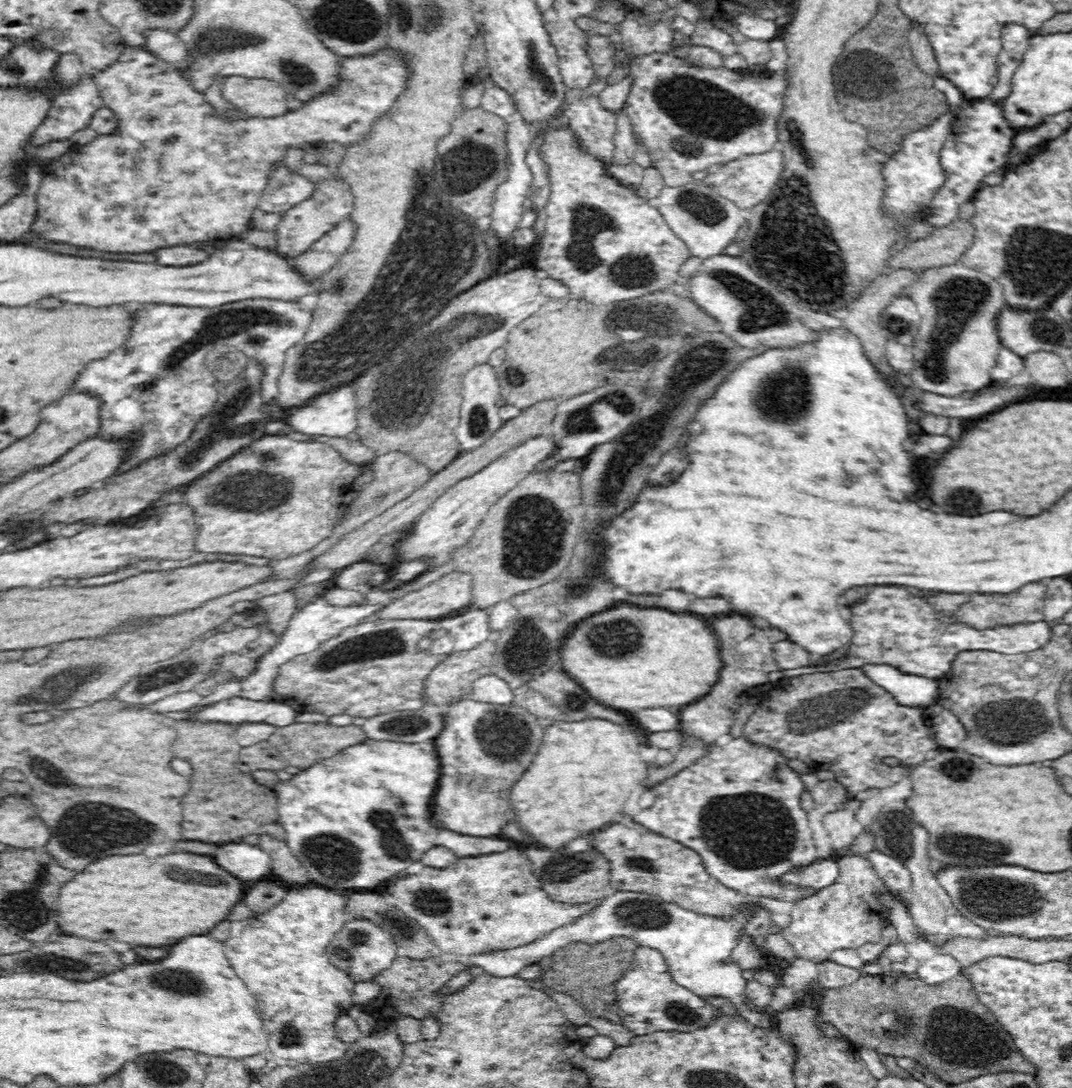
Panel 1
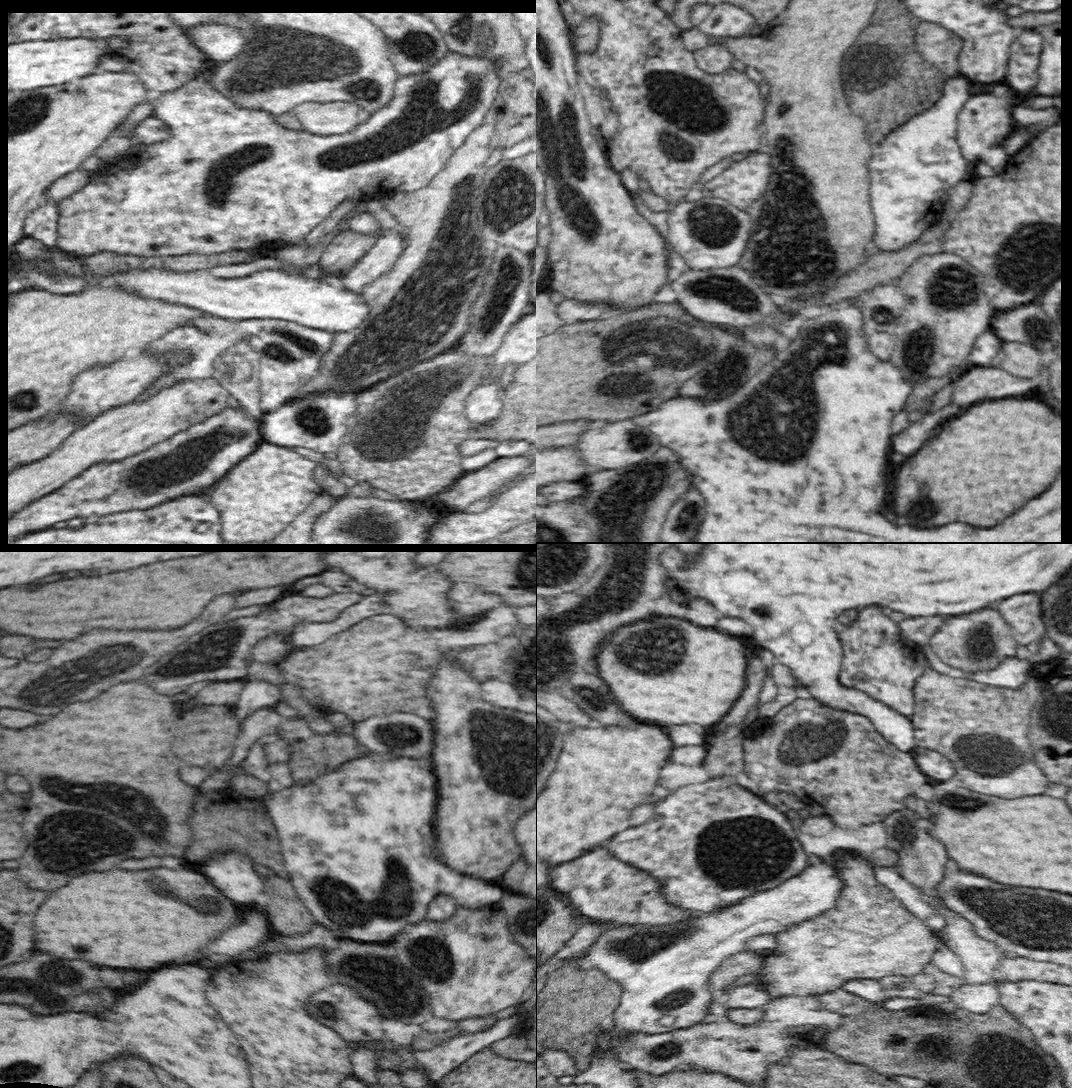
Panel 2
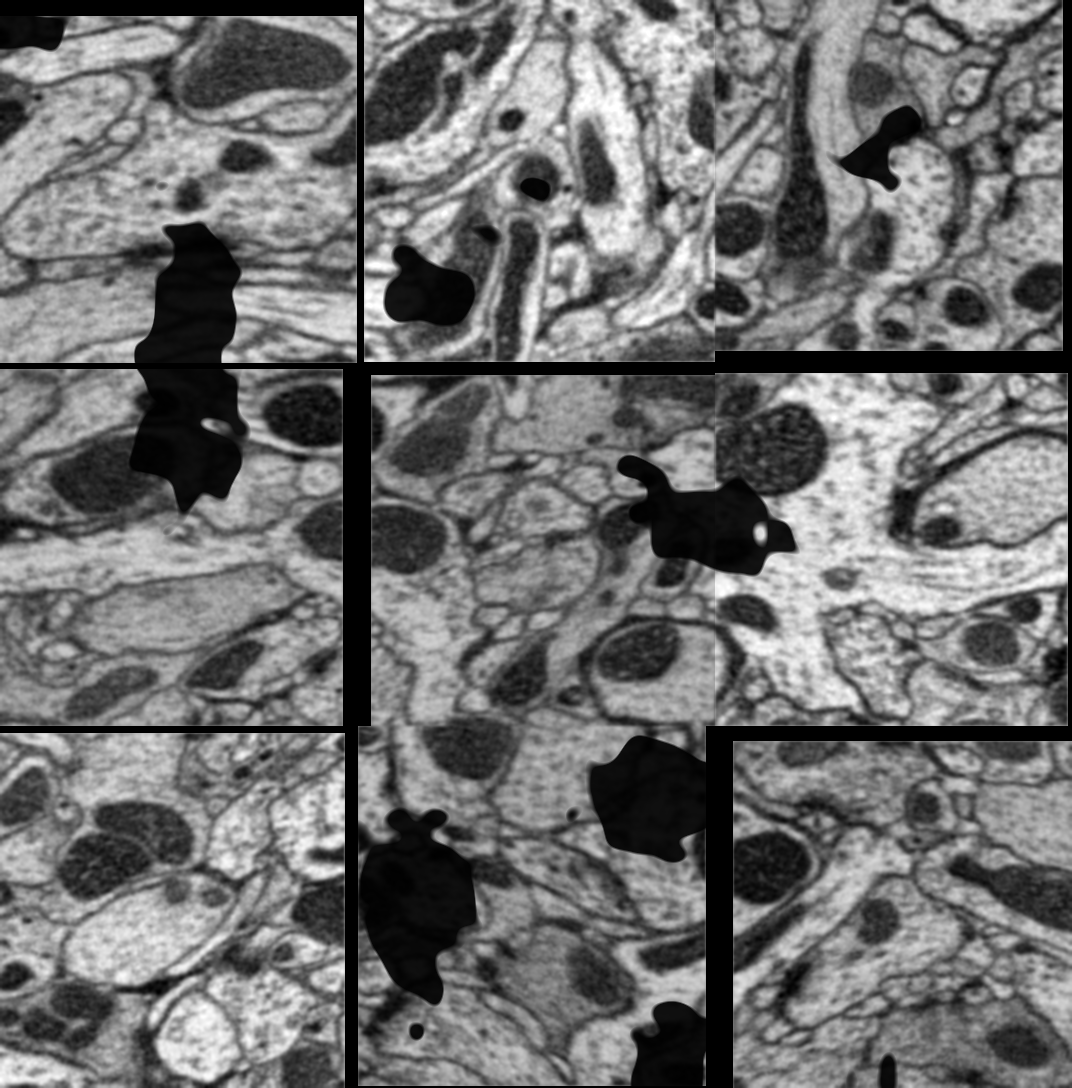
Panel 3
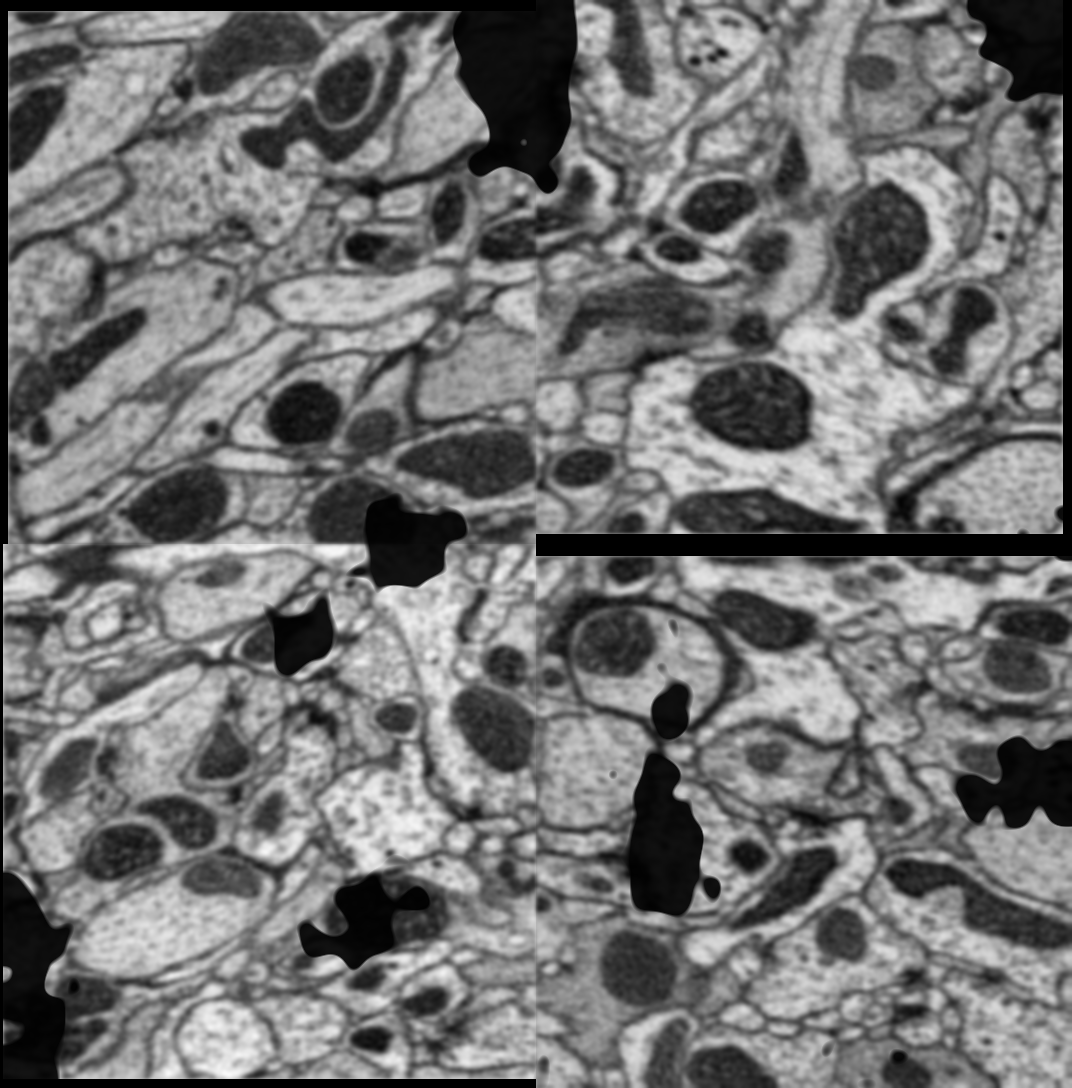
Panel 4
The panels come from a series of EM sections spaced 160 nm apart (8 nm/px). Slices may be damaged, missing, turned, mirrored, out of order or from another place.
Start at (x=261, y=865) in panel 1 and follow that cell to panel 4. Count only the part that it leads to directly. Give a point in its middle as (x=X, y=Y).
(x=278, y=822)

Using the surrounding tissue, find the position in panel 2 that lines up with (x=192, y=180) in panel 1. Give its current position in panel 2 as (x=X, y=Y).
(x=243, y=197)

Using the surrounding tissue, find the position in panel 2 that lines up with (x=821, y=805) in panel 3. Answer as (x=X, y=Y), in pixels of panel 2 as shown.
(x=807, y=802)

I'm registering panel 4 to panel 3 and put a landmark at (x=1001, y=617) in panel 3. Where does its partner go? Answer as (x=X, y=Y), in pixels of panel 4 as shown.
(x=1023, y=638)

